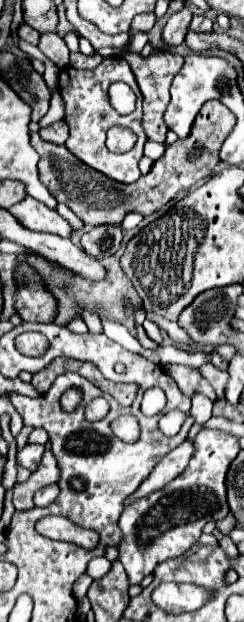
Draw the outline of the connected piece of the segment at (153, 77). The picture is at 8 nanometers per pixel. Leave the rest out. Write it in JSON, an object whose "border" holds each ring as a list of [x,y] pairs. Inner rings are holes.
{"border":[[[155,50],[147,60],[141,58],[139,54],[123,54],[123,58],[131,64],[131,70],[133,70],[135,78],[137,78],[137,84],[141,88],[141,94],[143,94],[143,120],[141,120],[143,130],[145,130],[149,140],[165,142],[167,126],[165,126],[165,120],[163,120],[163,112],[165,112],[167,104],[169,104],[171,80],[183,66],[183,56],[167,52],[167,50]]]}

